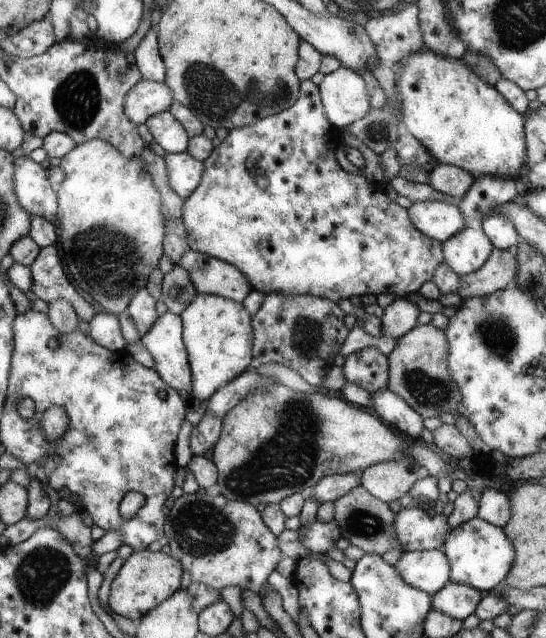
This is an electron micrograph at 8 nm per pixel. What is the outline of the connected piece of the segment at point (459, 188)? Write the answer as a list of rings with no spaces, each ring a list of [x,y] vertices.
[[[436,164],[429,172],[429,186],[436,192],[452,197],[465,197],[476,178],[463,168]]]

